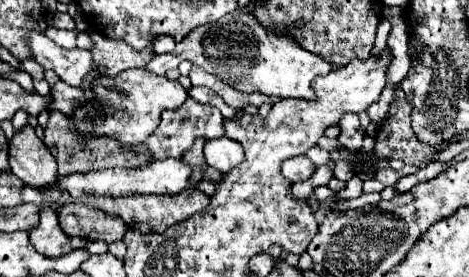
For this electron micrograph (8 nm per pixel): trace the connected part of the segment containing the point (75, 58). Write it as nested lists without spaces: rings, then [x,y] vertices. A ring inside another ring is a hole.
[[[31,31],[31,35],[29,35],[29,47],[31,47],[35,59],[37,59],[45,69],[53,69],[53,71],[55,71],[65,83],[69,83],[71,87],[81,87],[83,79],[89,77],[91,73],[95,75],[91,87],[95,85],[95,81],[97,81],[99,77],[105,77],[105,67],[97,67],[97,65],[93,63],[91,51],[83,51],[83,49],[77,49],[77,47],[75,47],[75,49],[63,49],[63,47],[55,45],[49,37],[45,37],[45,35],[41,35],[41,33],[37,35],[37,31]]]

